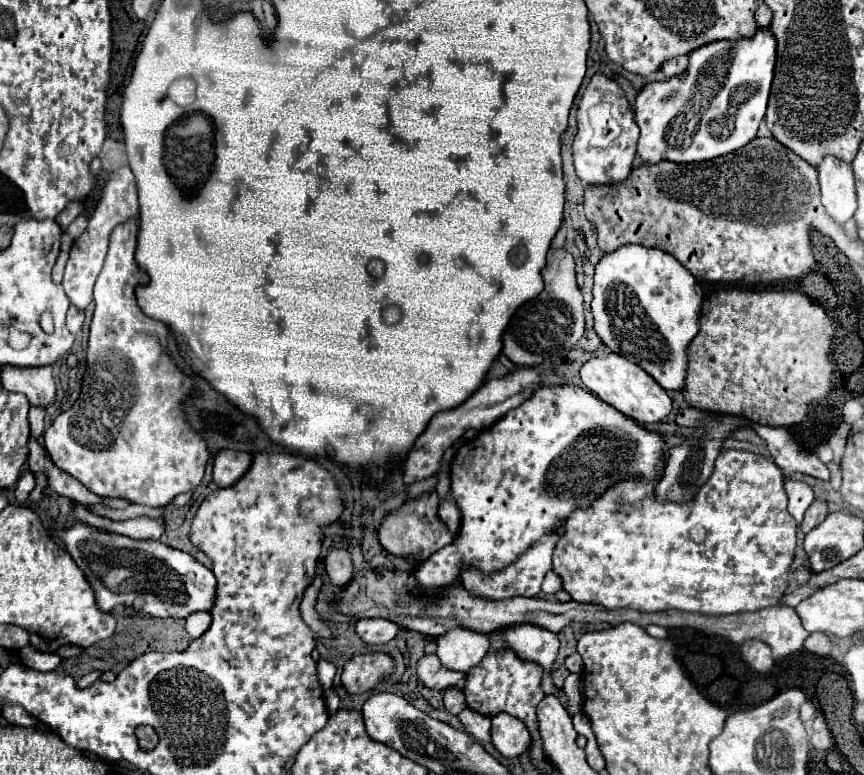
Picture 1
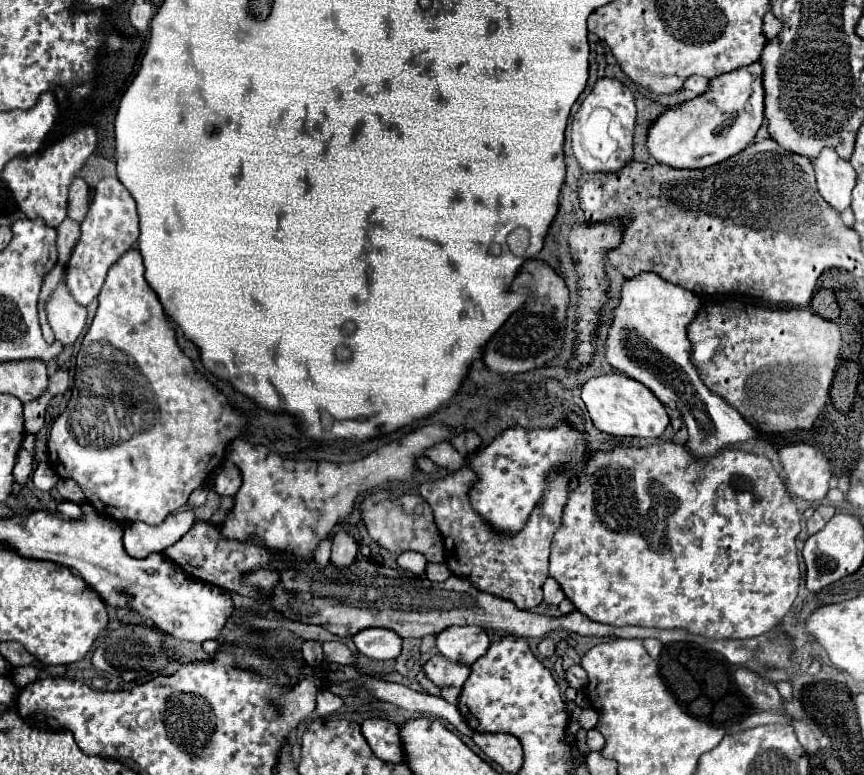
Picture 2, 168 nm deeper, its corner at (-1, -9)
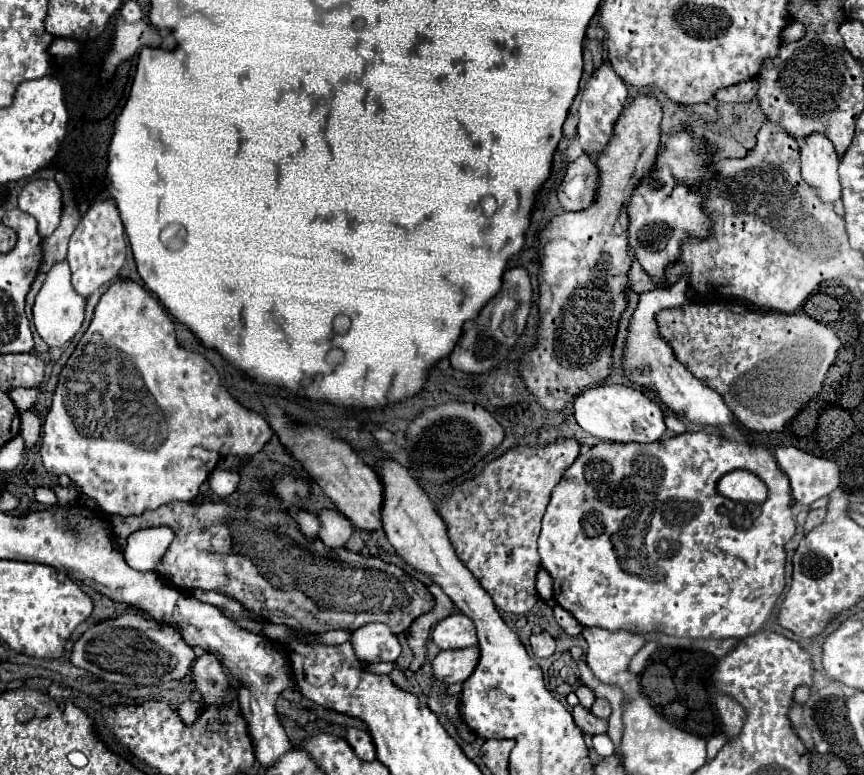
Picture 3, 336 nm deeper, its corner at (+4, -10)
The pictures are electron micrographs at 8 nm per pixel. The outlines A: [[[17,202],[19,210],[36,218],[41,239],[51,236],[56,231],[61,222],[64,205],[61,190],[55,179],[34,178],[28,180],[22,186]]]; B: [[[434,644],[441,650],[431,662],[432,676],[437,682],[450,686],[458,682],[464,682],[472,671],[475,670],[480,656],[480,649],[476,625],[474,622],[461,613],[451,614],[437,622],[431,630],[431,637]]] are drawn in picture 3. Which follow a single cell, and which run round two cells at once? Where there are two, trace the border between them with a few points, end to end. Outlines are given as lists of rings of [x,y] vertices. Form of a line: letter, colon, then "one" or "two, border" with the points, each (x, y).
A: one
B: two, border (476, 645), (458, 649), (441, 651)

